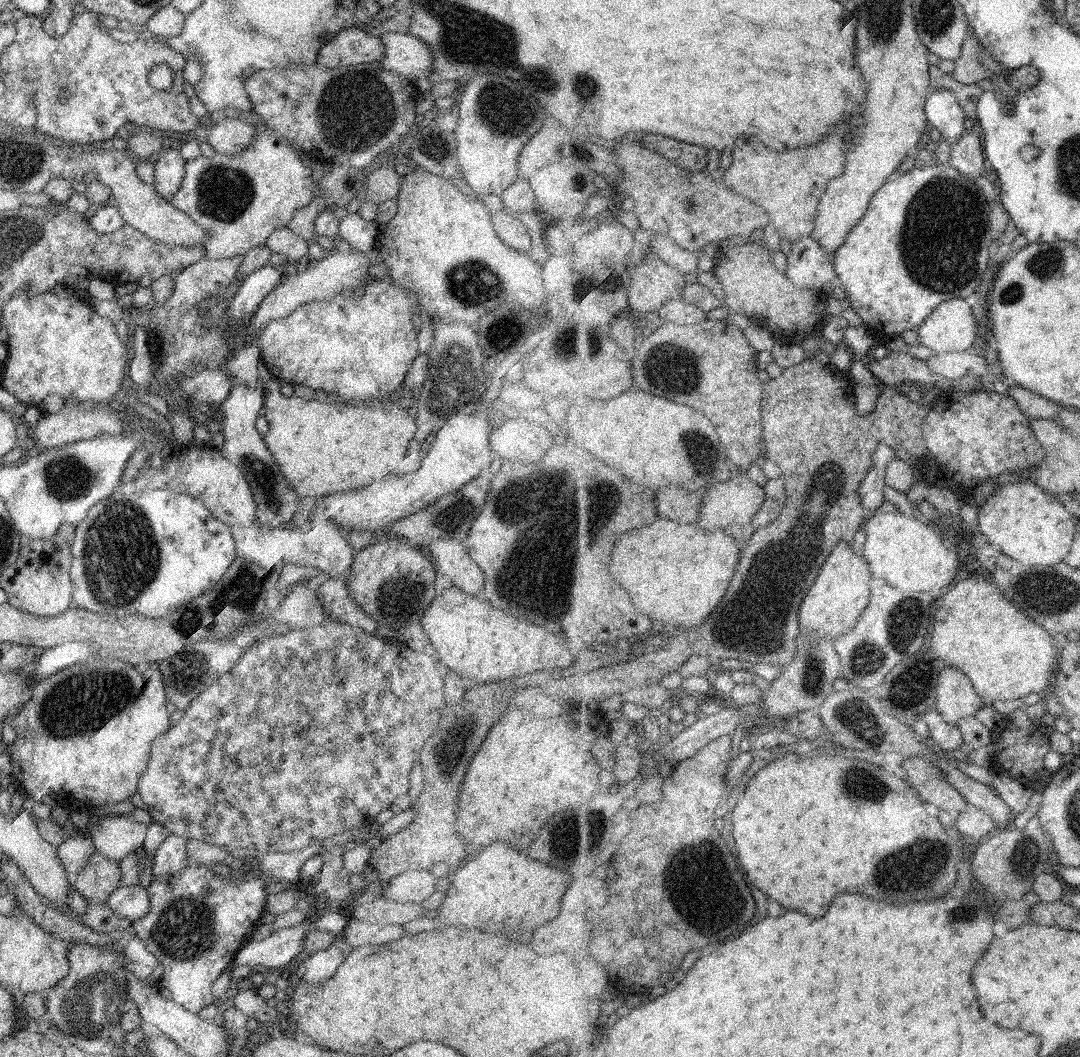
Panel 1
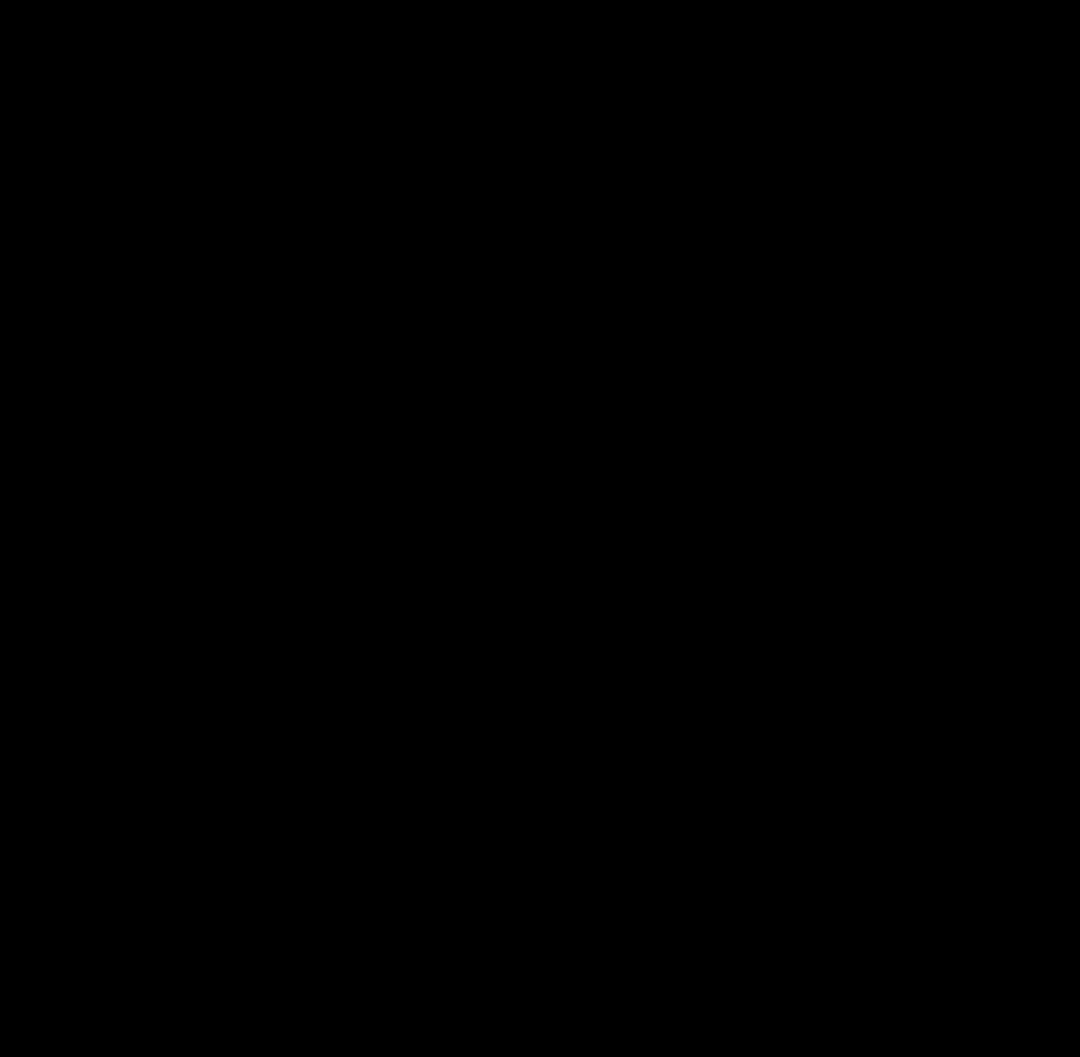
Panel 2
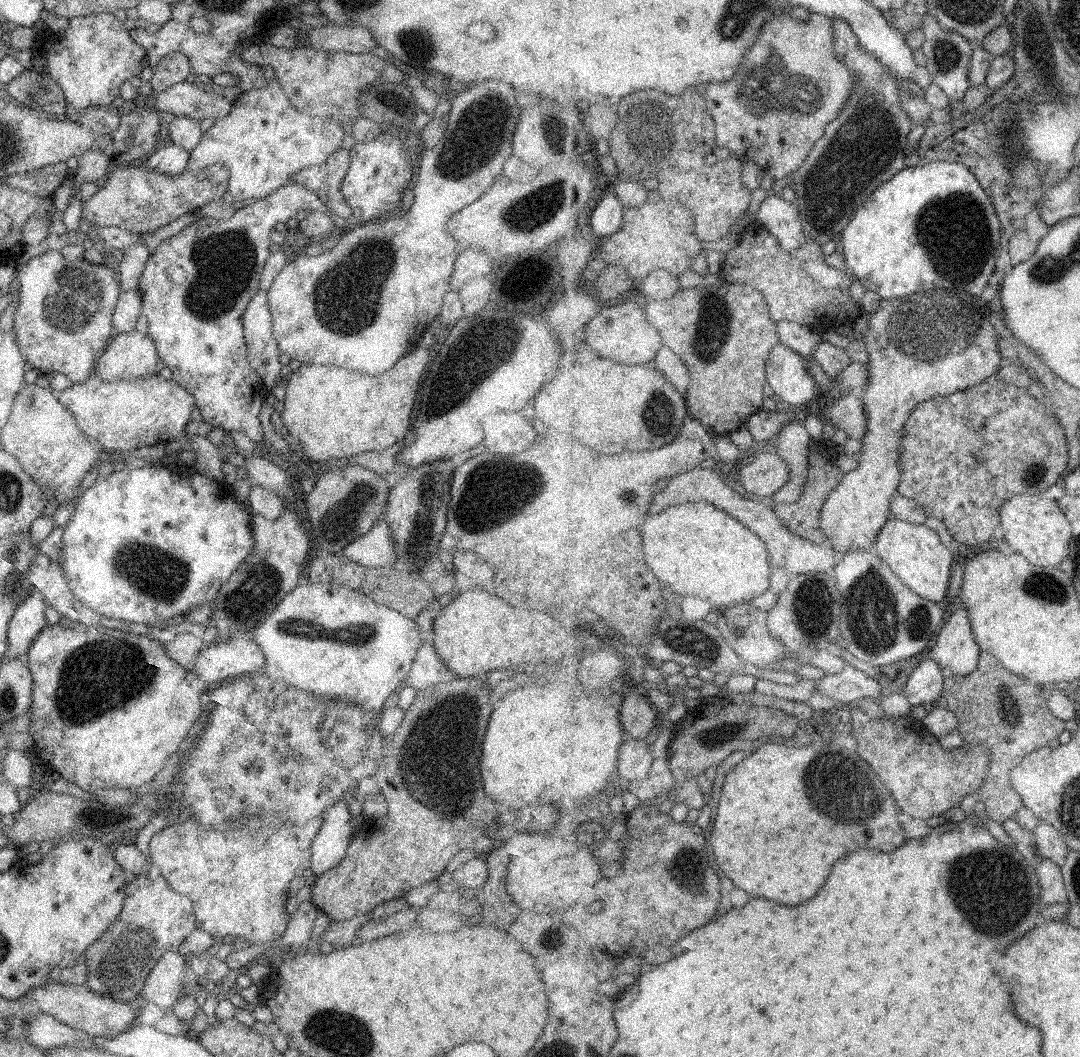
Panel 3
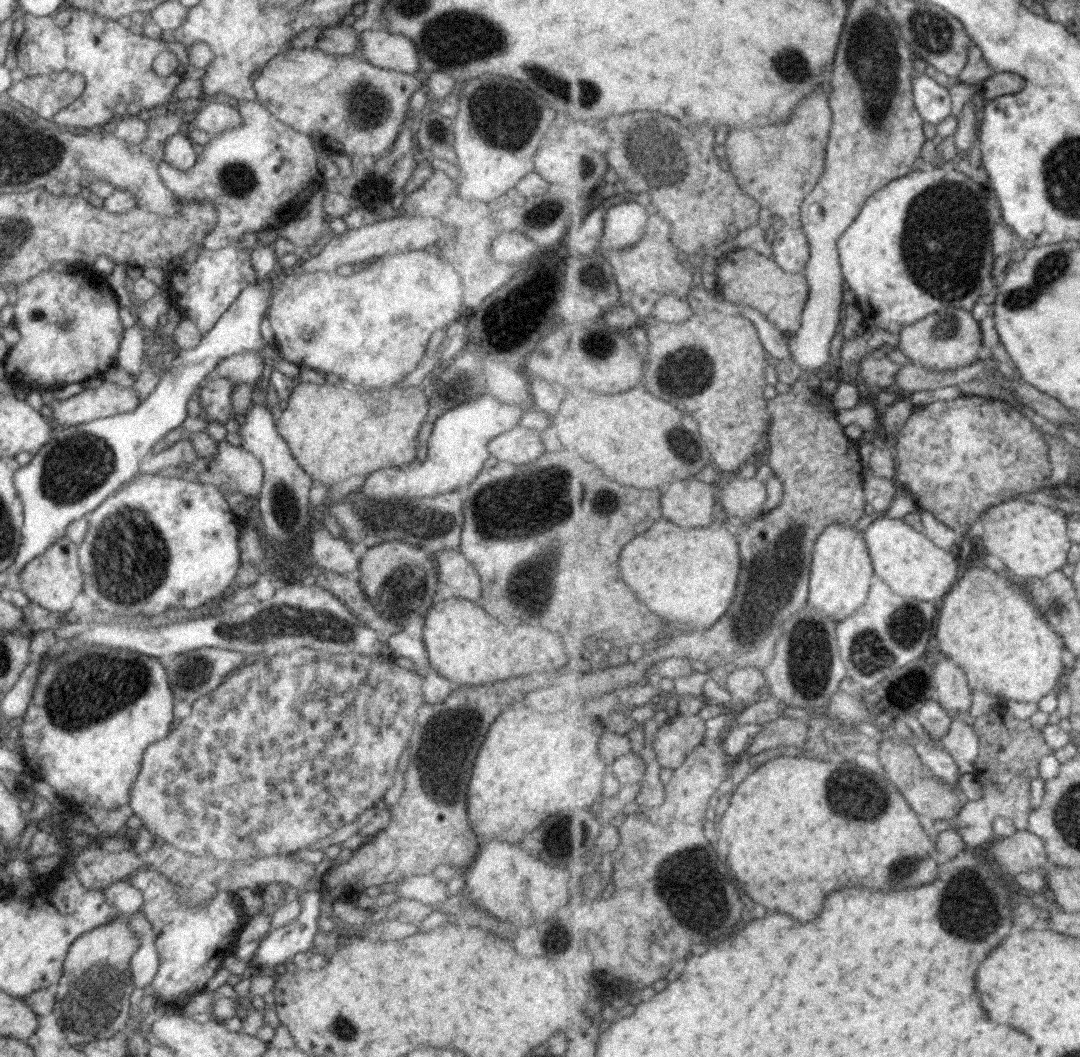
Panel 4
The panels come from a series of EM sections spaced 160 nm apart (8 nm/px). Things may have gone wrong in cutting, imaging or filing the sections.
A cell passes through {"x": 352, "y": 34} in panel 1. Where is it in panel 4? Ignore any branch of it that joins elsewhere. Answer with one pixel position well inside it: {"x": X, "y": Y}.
{"x": 341, "y": 40}

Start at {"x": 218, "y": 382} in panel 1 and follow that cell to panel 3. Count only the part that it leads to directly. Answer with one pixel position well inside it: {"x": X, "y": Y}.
{"x": 263, "y": 352}

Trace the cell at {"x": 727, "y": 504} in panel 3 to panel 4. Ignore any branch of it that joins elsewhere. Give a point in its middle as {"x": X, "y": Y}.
{"x": 690, "y": 503}

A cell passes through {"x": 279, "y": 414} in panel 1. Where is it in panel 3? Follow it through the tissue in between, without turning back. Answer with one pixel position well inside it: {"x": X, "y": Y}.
{"x": 331, "y": 413}

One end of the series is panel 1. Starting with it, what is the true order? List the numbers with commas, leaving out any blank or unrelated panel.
1, 4, 3

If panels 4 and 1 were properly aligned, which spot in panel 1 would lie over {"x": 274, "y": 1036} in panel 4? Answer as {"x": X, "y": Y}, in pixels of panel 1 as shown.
{"x": 281, "y": 1029}

